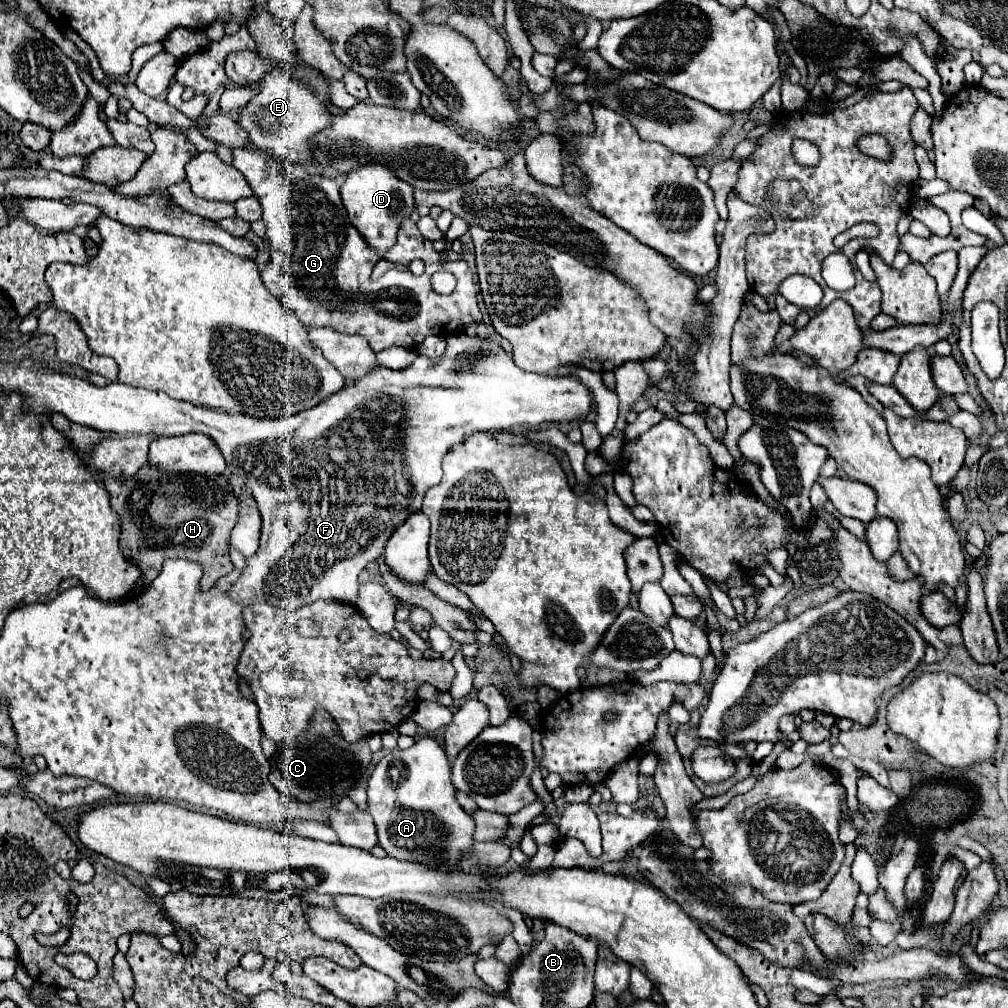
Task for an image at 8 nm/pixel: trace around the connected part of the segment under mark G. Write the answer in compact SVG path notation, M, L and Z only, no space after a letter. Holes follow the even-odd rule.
M233 149L233 167L245 175L245 179L251 183L253 195L263 207L263 223L267 227L267 241L271 243L271 259L261 271L263 285L277 301L281 301L291 313L295 313L295 317L305 327L333 327L339 333L361 335L367 339L371 349L379 353L393 345L415 349L429 335L451 335L465 331L471 323L481 323L475 281L469 265L463 259L457 259L453 263L441 261L441 255L433 249L433 243L421 235L413 219L403 221L395 247L389 249L385 257L377 257L367 241L355 231L355 227L351 227L339 197L339 187L333 179L311 177L303 167L295 167L295 171L287 175L283 167L279 167L279 163L275 163L273 159L267 159L259 151L247 149ZM381 259L391 263L391 267L379 281L371 281L371 271ZM413 259L421 259L425 263L425 273L419 277L407 271ZM441 269L451 271L457 277L455 293L447 297L431 291L431 275ZM365 295L371 295L373 301L365 303Z

